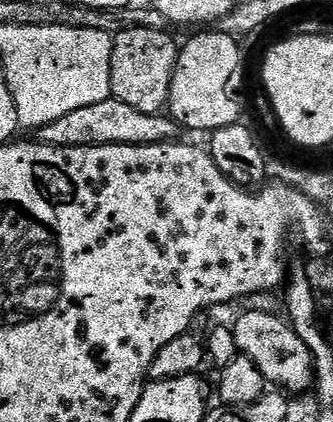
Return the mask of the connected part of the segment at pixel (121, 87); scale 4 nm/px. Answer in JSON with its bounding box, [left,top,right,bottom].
[111,28,178,115]

